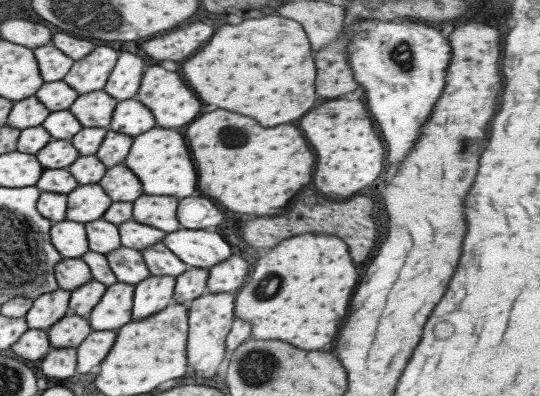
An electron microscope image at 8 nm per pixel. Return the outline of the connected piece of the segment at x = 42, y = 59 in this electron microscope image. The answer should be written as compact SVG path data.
M52 43L33 50L41 78L44 82L64 80L64 76L73 66L74 60L63 54Z

